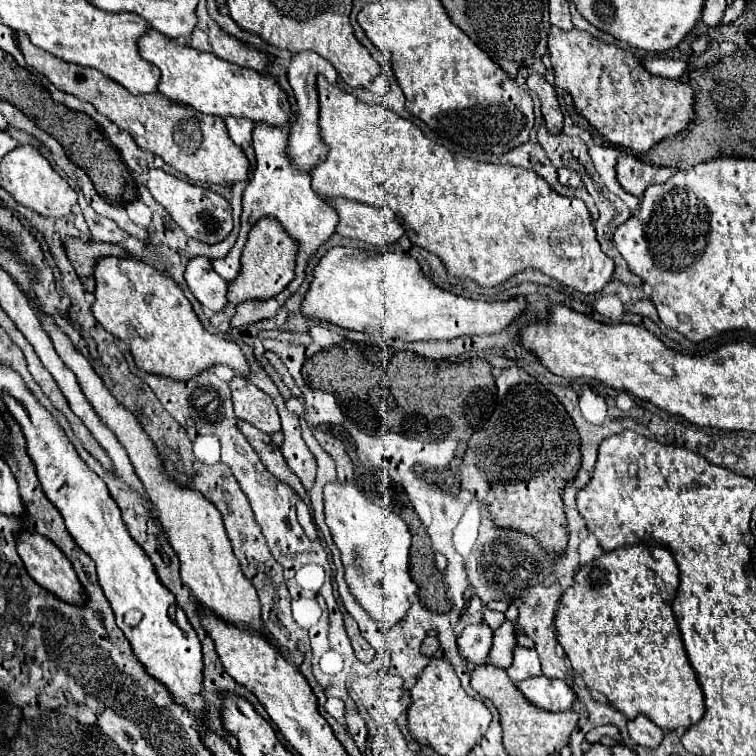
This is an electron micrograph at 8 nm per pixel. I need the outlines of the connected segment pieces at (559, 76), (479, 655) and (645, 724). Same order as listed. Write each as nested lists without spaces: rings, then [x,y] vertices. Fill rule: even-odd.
[[[550,27],[548,51],[550,51],[550,61],[554,65],[556,87],[572,95],[574,111],[582,115],[612,145],[626,147],[638,155],[644,155],[660,141],[684,131],[696,119],[694,91],[688,83],[650,75],[634,53],[620,49],[616,45],[602,45],[600,39],[592,37],[588,31],[578,31],[578,29],[562,31],[558,27]]]
[[[486,623],[468,625],[458,637],[458,651],[460,657],[466,659],[468,669],[484,665],[490,647],[492,647],[492,629]]]
[[[638,715],[636,719],[628,721],[628,735],[638,743],[648,749],[656,749],[664,737],[662,729],[654,725],[646,715]]]

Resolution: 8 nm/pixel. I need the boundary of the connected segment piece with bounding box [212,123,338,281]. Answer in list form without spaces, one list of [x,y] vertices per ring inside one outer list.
[[[286,123],[284,127],[270,127],[270,125],[256,125],[254,127],[254,151],[256,151],[256,169],[254,179],[250,179],[244,197],[242,197],[242,217],[240,217],[240,233],[236,245],[230,249],[230,253],[222,259],[212,259],[212,269],[222,279],[234,279],[238,273],[238,257],[242,253],[242,247],[246,243],[248,231],[252,225],[262,217],[274,217],[282,229],[298,243],[298,255],[296,255],[296,279],[304,281],[304,267],[308,257],[314,255],[314,251],[336,231],[338,225],[338,213],[318,195],[314,193],[310,185],[310,175],[300,175],[300,171],[294,171],[290,167],[290,161],[286,159],[286,135],[292,123]]]

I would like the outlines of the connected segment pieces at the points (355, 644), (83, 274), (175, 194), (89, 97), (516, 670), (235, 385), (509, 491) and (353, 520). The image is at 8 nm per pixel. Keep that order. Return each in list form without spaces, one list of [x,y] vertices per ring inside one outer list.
[[[344,613],[344,627],[346,627],[346,633],[348,633],[348,637],[350,637],[350,643],[352,643],[352,649],[354,649],[356,657],[358,657],[362,663],[370,663],[370,661],[374,659],[374,649],[372,649],[372,645],[360,635],[360,629],[358,629],[356,621],[354,621],[348,613]]]
[[[68,237],[62,245],[64,245],[68,259],[72,261],[72,265],[76,269],[78,279],[84,281],[88,277],[88,291],[92,289],[90,279],[92,279],[96,259],[106,257],[106,255],[118,255],[118,257],[126,255],[126,251],[122,251],[120,247],[110,245],[110,243],[102,243],[102,241],[82,241],[76,237]]]
[[[158,169],[148,171],[146,187],[152,193],[152,197],[162,207],[166,207],[170,217],[180,225],[180,229],[184,229],[186,235],[190,235],[202,243],[220,243],[232,231],[232,209],[230,209],[230,203],[222,195],[218,195],[206,187],[192,185],[184,179],[178,179],[174,175],[168,175]]]
[[[18,33],[18,47],[26,63],[40,71],[42,75],[46,75],[56,89],[92,103],[102,115],[112,119],[112,123],[116,123],[120,129],[126,129],[136,139],[136,145],[140,149],[146,149],[162,157],[170,167],[184,173],[192,181],[232,185],[236,181],[248,179],[250,163],[244,151],[238,145],[234,145],[234,141],[228,137],[224,119],[212,115],[198,115],[190,107],[172,107],[172,103],[160,93],[130,95],[124,87],[118,87],[118,83],[114,83],[112,79],[98,75],[98,71],[66,63],[34,47],[30,39],[26,39],[26,35],[22,33]]]
[[[516,647],[514,649],[514,663],[508,669],[508,677],[518,683],[524,681],[528,677],[536,677],[540,675],[540,661],[538,661],[538,653],[534,649],[526,649],[526,647]]]
[[[234,377],[230,389],[234,413],[238,419],[248,421],[266,435],[280,431],[280,417],[276,413],[276,407],[262,389],[258,389],[244,377]]]
[[[510,367],[500,371],[496,375],[496,389],[498,401],[494,413],[490,415],[490,423],[486,423],[486,427],[468,439],[468,449],[458,469],[460,489],[466,489],[474,495],[474,499],[488,507],[496,527],[534,537],[538,545],[546,549],[546,553],[558,559],[564,555],[568,543],[568,523],[562,505],[562,491],[578,475],[580,469],[580,435],[558,397],[552,395],[534,377],[530,377],[524,369]]]
[[[352,483],[324,485],[324,517],[332,541],[342,553],[346,583],[362,607],[378,621],[394,625],[410,609],[410,595],[418,591],[408,571],[412,535],[408,525],[390,509],[366,499]]]

